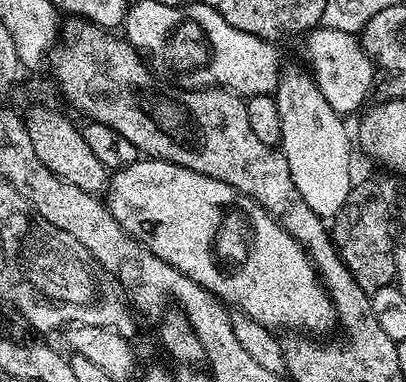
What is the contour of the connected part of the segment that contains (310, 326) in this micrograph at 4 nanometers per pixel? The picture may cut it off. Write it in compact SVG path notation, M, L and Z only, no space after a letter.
M141 158L111 173L106 206L124 229L142 241L162 262L185 272L225 305L271 330L324 330L337 323L336 307L316 274L312 258L271 212L218 178L198 174L169 160Z

